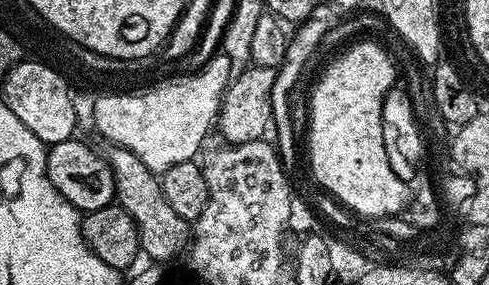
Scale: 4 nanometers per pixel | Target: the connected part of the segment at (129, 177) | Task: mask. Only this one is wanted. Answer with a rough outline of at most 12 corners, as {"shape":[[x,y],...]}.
{"shape":[[115,147],[106,160],[119,205],[136,220],[143,256],[183,254],[190,225],[161,178]]}

